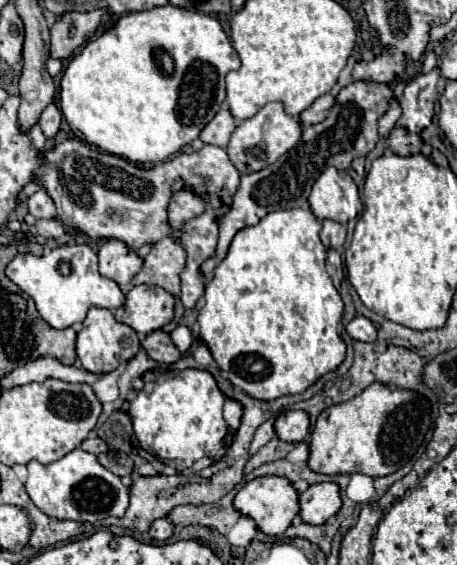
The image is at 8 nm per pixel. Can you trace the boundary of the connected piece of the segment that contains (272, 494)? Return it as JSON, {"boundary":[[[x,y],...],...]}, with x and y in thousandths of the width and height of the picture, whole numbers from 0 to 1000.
{"boundary":[[[575,842],[575,846],[558,846],[549,853],[540,853],[514,878],[510,896],[523,910],[545,913],[549,920],[558,920],[562,935],[584,945],[584,949],[611,949],[619,945],[632,927],[641,924],[641,917],[654,910],[654,874],[650,867],[637,860],[637,853],[628,846],[611,846],[611,842]]]}

